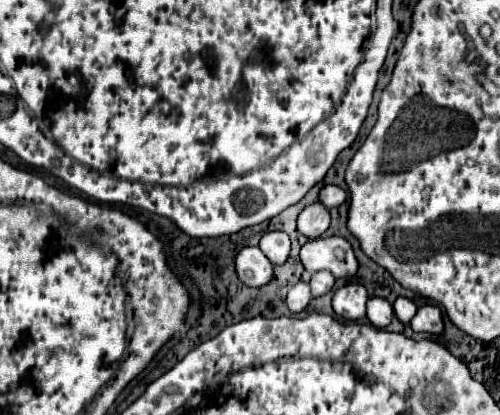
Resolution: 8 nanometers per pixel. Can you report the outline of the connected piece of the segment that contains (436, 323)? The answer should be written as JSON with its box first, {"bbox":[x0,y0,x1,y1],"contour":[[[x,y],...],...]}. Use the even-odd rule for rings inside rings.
{"bbox":[411,304,443,334],"contour":[[[425,304],[417,308],[417,314],[411,318],[413,332],[429,332],[429,334],[441,334],[443,332],[443,316],[439,306]]]}

